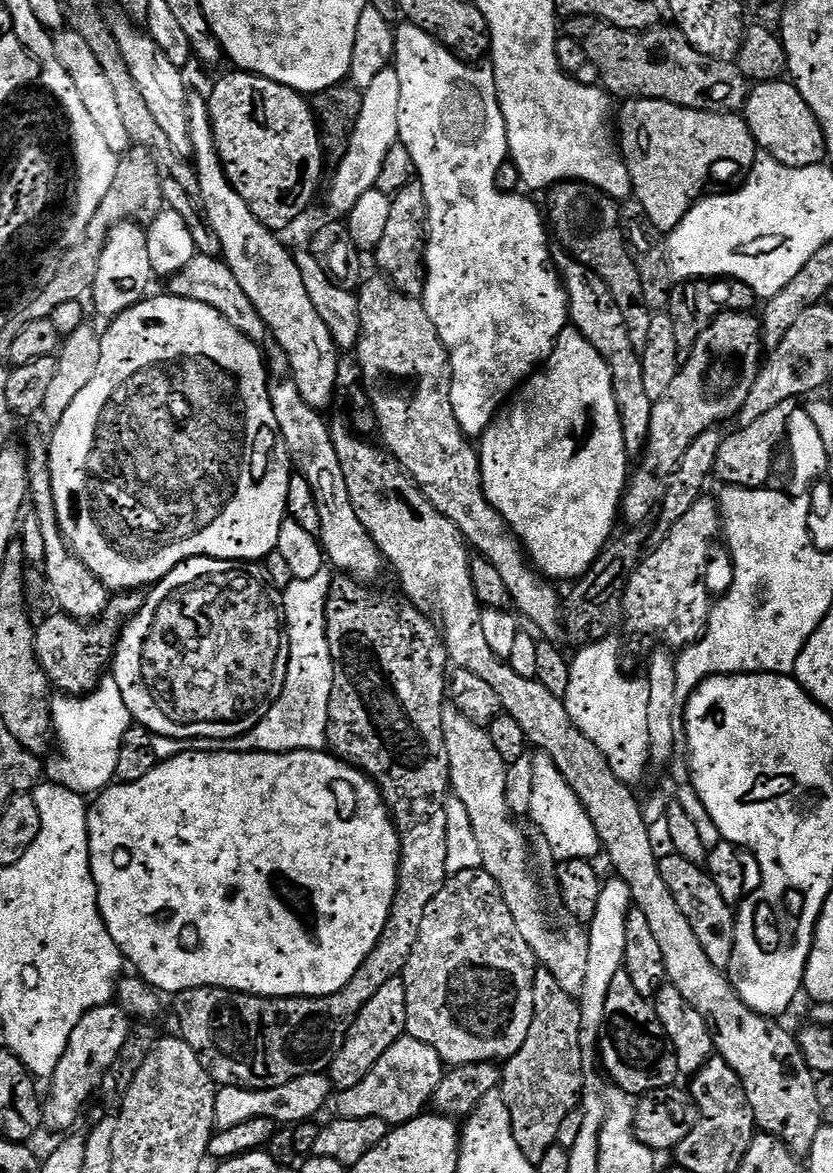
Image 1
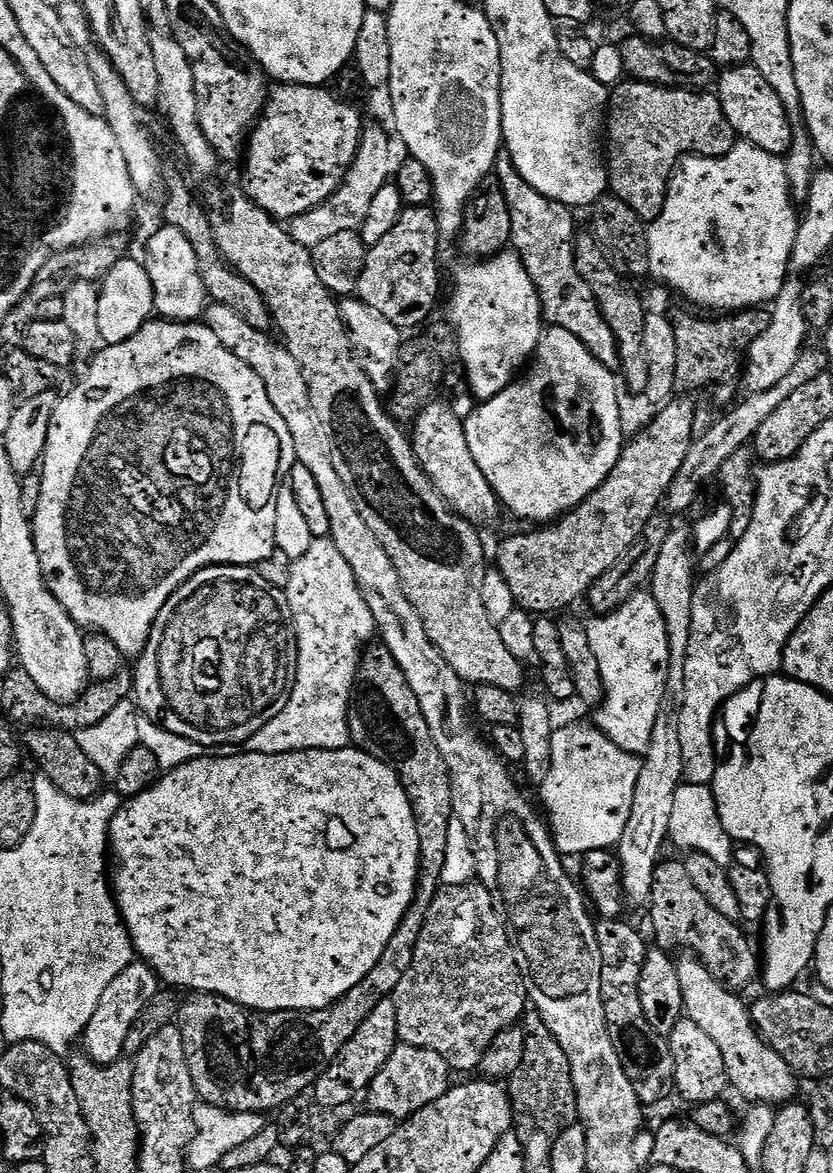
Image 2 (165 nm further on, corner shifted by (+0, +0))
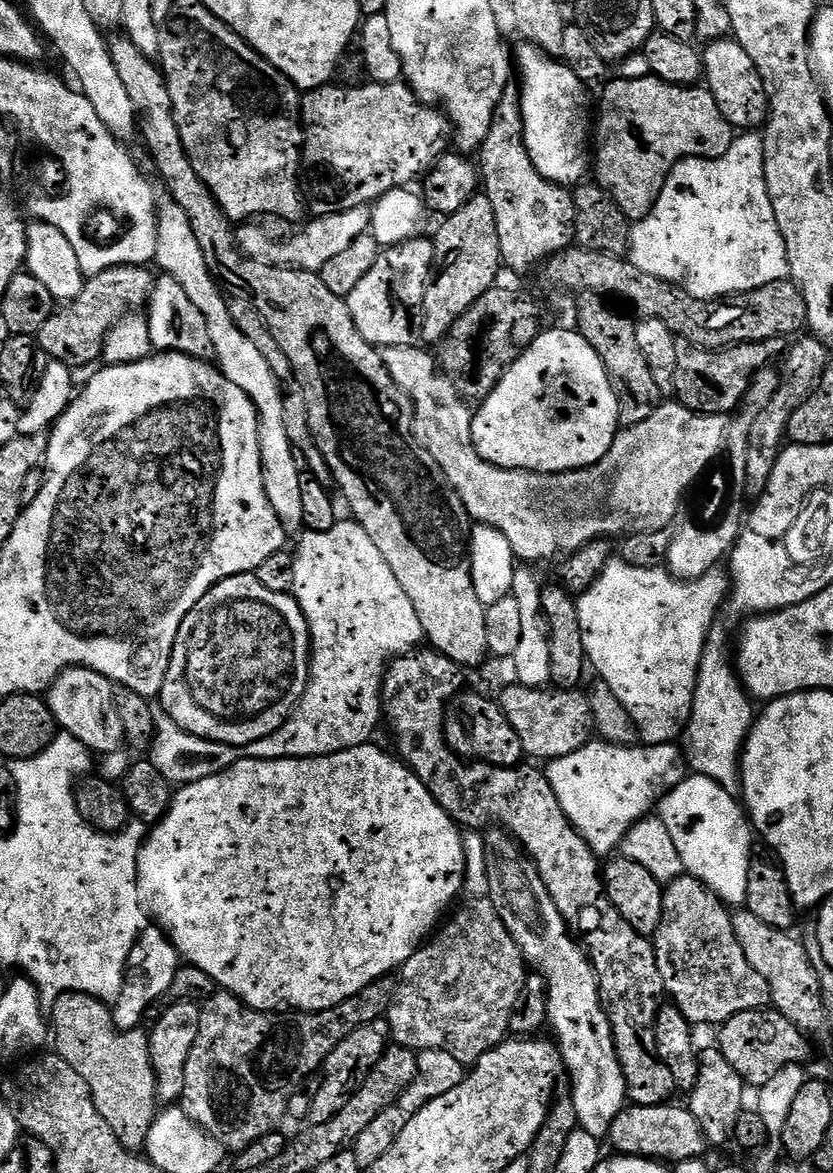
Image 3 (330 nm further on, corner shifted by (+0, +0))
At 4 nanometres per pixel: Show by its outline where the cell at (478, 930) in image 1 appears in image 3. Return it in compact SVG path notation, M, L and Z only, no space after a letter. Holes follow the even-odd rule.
M472 898L467 901L469 904L465 908L457 907L439 925L438 931L427 942L420 945L412 957L406 961L403 968L399 969L398 977L392 990L392 1001L388 1007L387 1022L391 1039L401 1048L411 1048L417 1053L421 1052L445 1052L450 1054L450 1058L458 1058L458 1062L465 1066L475 1066L475 1064L498 1044L503 1044L509 1035L508 1023L510 1022L510 1010L514 1010L514 1002L518 994L524 989L526 979L526 961L524 955L518 950L514 938L506 930L498 910L492 905L491 900L487 898Z

